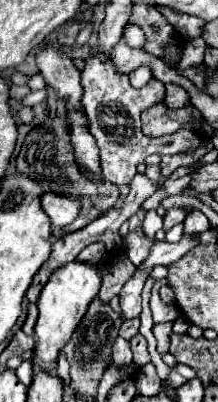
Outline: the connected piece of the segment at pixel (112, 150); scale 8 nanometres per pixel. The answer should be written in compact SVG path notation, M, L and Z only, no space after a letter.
M90 54L84 60L84 68L80 72L82 78L82 108L88 116L90 134L96 140L96 146L100 148L100 166L102 166L102 180L112 182L116 186L130 184L132 176L136 174L136 166L142 164L150 154L176 154L176 152L188 152L200 144L200 134L186 126L170 136L160 138L148 138L140 130L140 112L144 108L150 108L152 104L158 104L164 100L164 84L156 78L152 78L144 88L134 88L126 74L120 74L116 66L108 60L104 54Z

